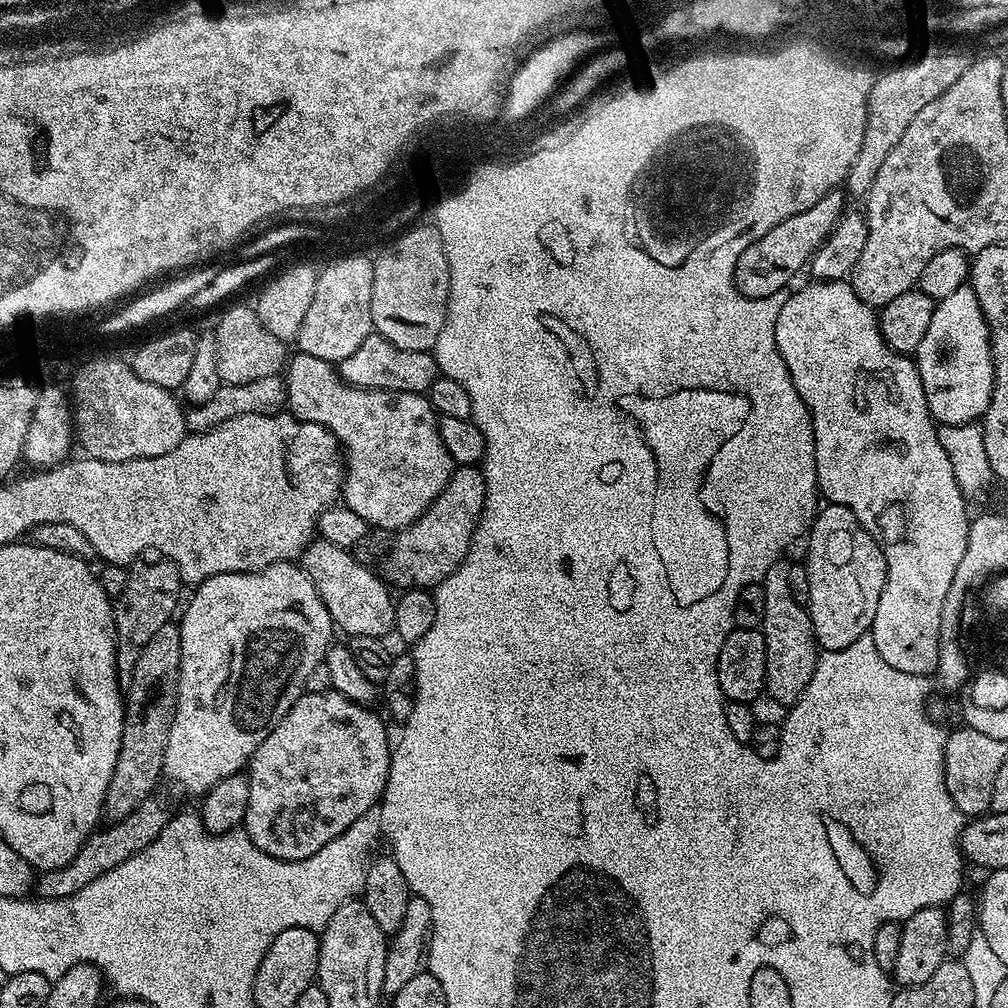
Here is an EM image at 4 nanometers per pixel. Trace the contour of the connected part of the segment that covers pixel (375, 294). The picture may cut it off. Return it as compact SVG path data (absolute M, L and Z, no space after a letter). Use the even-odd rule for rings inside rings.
M412 228L401 231L389 243L389 248L380 252L380 257L374 260L374 286L370 298L372 311L372 327L375 335L386 338L398 346L398 350L418 350L432 352L438 342L438 334L442 334L442 326L448 313L448 287L450 286L450 270L444 249L445 237L440 237L441 229Z

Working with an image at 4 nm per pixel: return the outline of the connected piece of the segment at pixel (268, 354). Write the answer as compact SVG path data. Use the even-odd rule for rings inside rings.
M240 304L237 308L228 308L216 324L216 353L220 379L226 384L258 382L258 378L270 378L281 375L286 364L284 356L285 341L274 338L266 326L256 316L255 307Z

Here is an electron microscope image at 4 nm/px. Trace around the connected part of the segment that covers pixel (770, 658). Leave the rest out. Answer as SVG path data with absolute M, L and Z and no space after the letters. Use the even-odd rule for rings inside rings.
M787 559L775 560L766 570L762 581L766 594L766 614L762 631L766 642L766 678L764 687L767 695L772 695L780 704L795 705L802 690L810 682L816 669L818 645L812 629L812 620L805 605L798 603L790 590L790 570L792 564Z

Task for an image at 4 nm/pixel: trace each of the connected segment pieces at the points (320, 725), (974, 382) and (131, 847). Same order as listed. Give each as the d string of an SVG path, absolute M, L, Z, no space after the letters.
M333 690L305 692L298 698L298 702L294 702L294 706L290 706L290 710L282 718L282 722L278 722L278 726L274 726L274 730L270 730L270 734L264 739L262 746L258 746L258 750L254 750L246 769L246 775L250 782L250 802L246 805L246 818L242 827L254 842L254 846L258 846L258 850L279 860L305 860L310 858L310 854L318 854L318 850L321 850L322 846L326 846L332 839L338 838L352 822L358 821L362 814L377 807L378 801L384 795L384 787L388 781L392 748L390 740L388 744L388 732L384 729L383 722L370 709L372 708L358 701L352 701L350 698L344 697L342 693Z
M971 287L959 288L947 298L935 301L930 326L922 342L918 342L914 363L926 396L928 412L937 425L971 424L983 417L992 397L992 346L988 338L988 324L984 321Z
M156 794L149 796L146 802L142 802L142 806L138 806L138 810L134 810L134 814L109 823L107 825L109 828L101 827L93 832L88 841L78 850L78 854L74 854L74 858L66 866L49 872L40 872L38 876L39 899L66 900L69 896L78 894L78 890L90 886L94 878L102 878L106 870L114 870L114 866L122 866L122 862L138 854L138 850L146 850L146 846L150 846L150 842L154 842L154 838L162 834L162 830L168 825L170 819L167 802L159 800L158 797L159 795Z

